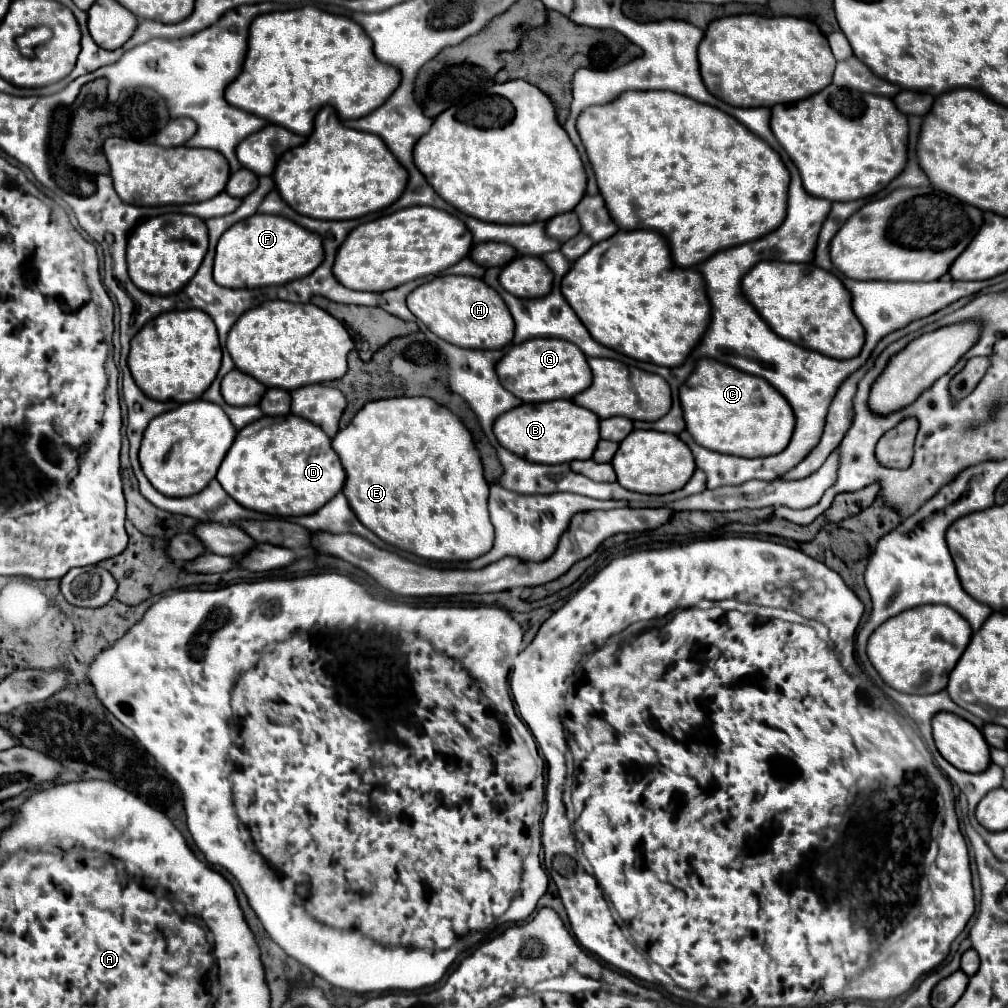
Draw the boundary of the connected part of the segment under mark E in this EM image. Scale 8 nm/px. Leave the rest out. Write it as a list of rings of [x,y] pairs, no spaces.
[[[419,396],[419,398],[389,398],[389,400],[375,400],[365,404],[355,418],[351,420],[351,424],[343,430],[337,432],[337,436],[331,440],[333,450],[339,454],[341,464],[347,472],[347,482],[343,486],[343,494],[349,500],[351,510],[355,512],[355,516],[359,518],[359,522],[363,526],[367,526],[373,534],[377,534],[385,544],[391,544],[399,550],[405,550],[409,554],[415,554],[423,560],[433,560],[433,562],[469,562],[475,560],[479,556],[483,556],[485,552],[491,550],[493,544],[493,528],[491,528],[491,520],[489,520],[489,512],[487,512],[487,496],[489,496],[489,484],[483,478],[483,466],[481,466],[481,458],[479,452],[473,444],[473,438],[469,434],[469,430],[463,426],[463,422],[449,412],[447,408],[435,404],[431,398]]]

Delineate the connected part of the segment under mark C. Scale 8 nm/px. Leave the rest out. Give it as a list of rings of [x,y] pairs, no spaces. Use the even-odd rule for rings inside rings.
[[[701,358],[693,374],[679,390],[683,418],[693,440],[713,452],[741,458],[759,458],[779,454],[787,448],[795,416],[789,402],[767,380],[739,372],[723,362]]]

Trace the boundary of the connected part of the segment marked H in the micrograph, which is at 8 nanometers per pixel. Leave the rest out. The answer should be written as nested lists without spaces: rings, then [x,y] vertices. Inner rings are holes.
[[[437,276],[415,288],[407,296],[407,306],[433,334],[461,348],[495,350],[513,338],[513,318],[505,302],[491,286],[473,276]]]

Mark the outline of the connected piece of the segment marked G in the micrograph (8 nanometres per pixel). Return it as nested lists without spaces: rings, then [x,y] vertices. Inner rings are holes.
[[[531,338],[513,346],[497,362],[497,374],[503,388],[523,402],[549,402],[559,398],[571,400],[575,394],[591,386],[591,368],[587,358],[579,352],[579,348],[575,348],[575,344],[561,338]]]

